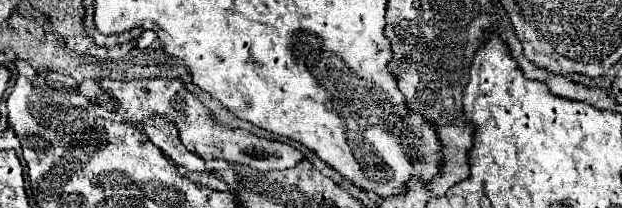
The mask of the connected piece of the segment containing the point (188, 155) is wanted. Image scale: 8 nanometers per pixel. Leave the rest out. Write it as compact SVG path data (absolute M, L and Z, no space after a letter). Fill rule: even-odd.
M151 116L151 120L147 120L147 124L143 124L143 130L149 136L149 140L153 144L157 144L165 152L165 156L171 158L177 166L207 172L205 162L181 144L179 132L175 132L175 126L169 120L163 120L161 116Z

